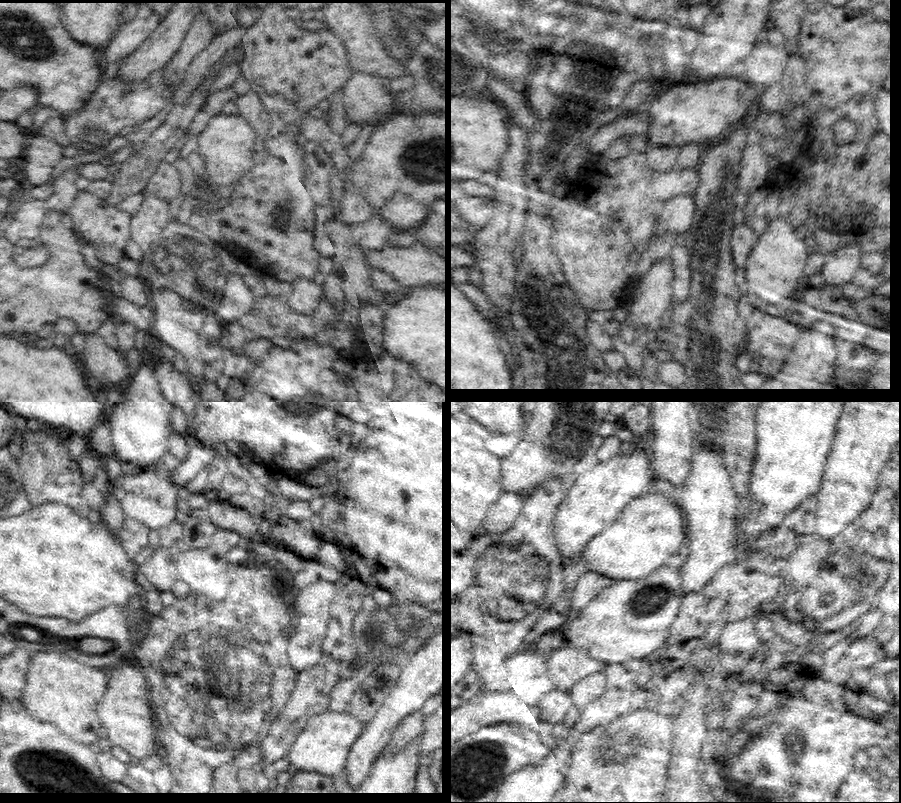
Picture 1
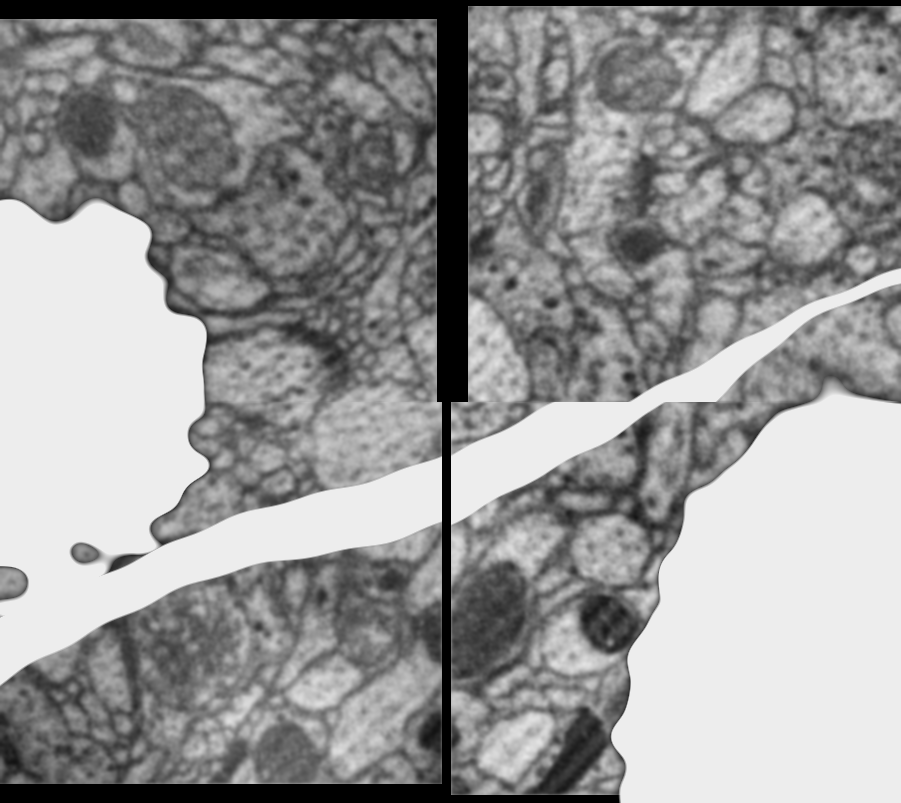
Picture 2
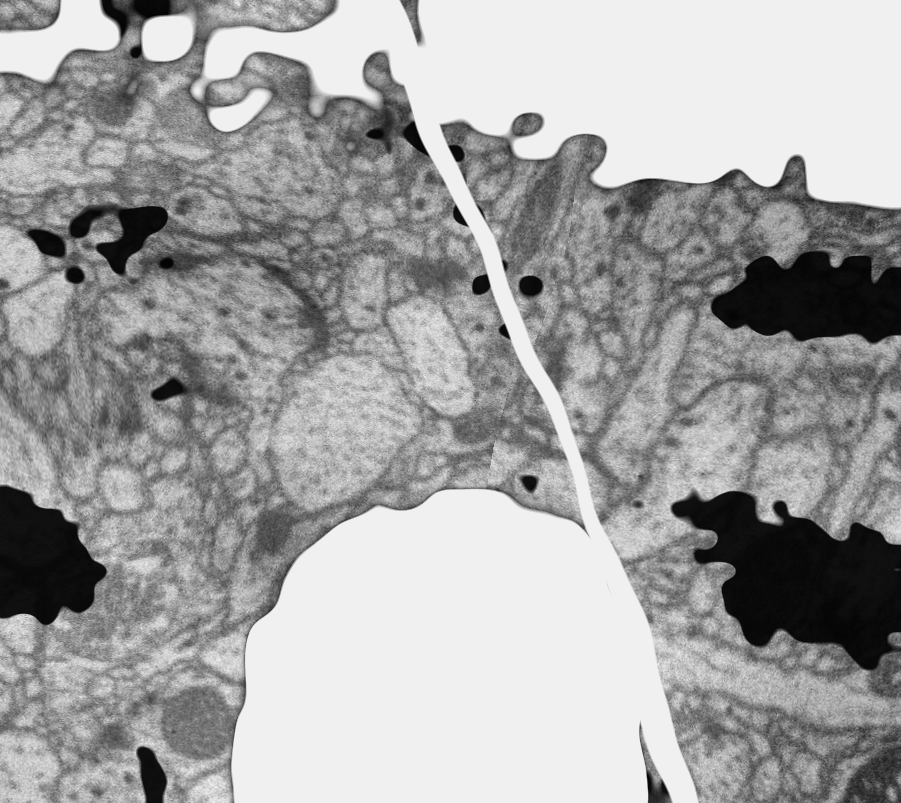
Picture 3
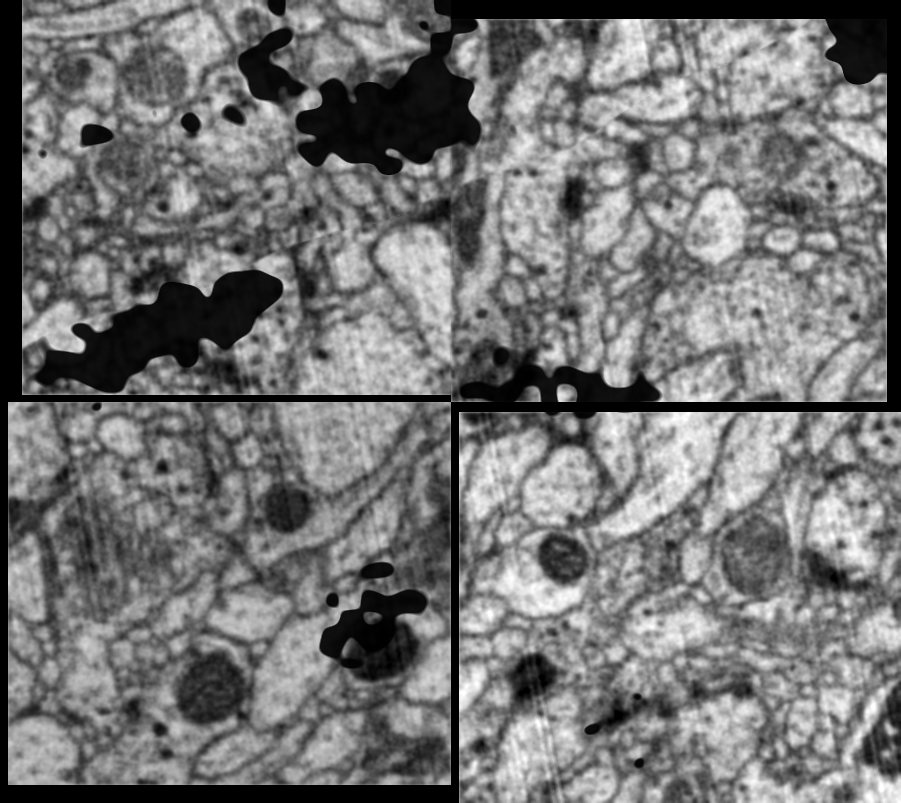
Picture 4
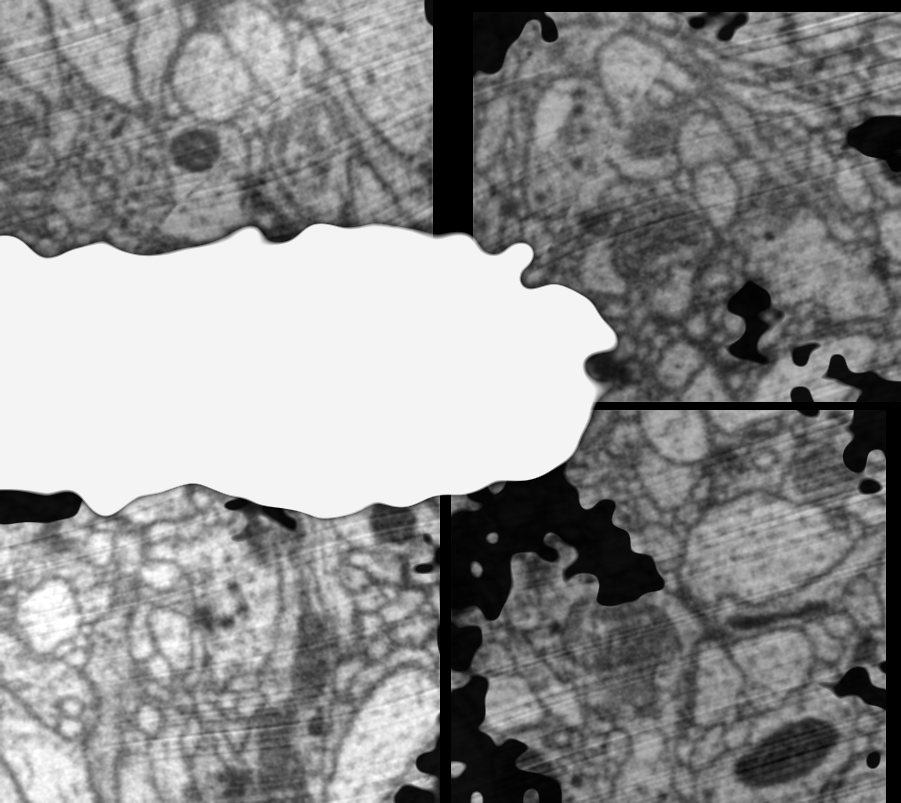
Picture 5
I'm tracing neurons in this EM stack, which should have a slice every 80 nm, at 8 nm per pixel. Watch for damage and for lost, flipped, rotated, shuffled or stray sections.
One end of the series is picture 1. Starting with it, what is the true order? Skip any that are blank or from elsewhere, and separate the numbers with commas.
1, 5, 4, 3, 2

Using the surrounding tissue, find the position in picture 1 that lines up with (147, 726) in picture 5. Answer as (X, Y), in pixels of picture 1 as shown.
(681, 375)

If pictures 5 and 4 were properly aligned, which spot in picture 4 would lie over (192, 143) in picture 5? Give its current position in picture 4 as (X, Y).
(569, 551)

